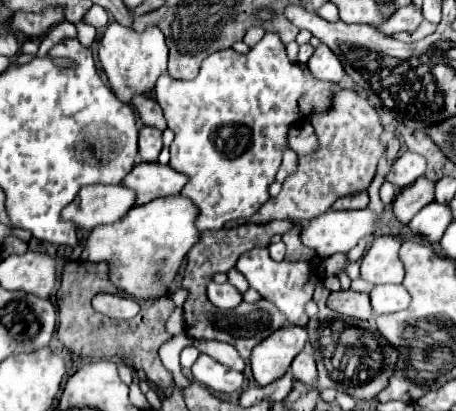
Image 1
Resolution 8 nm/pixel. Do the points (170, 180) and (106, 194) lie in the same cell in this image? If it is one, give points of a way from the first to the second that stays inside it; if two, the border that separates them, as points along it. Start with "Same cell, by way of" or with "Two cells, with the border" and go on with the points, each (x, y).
Two cells, with the border (121, 184), (124, 185), (126, 188), (132, 189), (136, 193), (134, 206)

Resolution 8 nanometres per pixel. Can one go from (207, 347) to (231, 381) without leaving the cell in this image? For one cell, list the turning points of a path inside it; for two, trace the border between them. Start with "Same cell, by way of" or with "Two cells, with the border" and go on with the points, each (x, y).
Two cells, with the border (200, 353), (210, 355), (219, 363), (243, 372)

